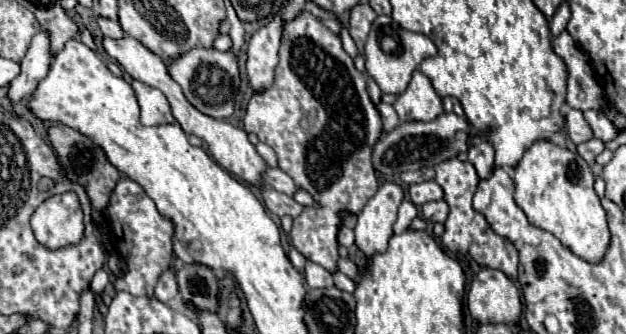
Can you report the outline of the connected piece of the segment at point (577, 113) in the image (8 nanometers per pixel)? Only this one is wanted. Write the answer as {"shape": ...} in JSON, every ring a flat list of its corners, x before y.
{"shape":[[571,110,567,114,567,134,575,144,581,144,581,142,587,142,593,138,593,130,585,122,581,110]]}

